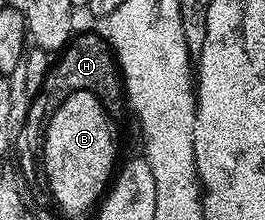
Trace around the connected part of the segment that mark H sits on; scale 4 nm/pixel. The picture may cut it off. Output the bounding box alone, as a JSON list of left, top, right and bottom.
[17,32,125,173]

